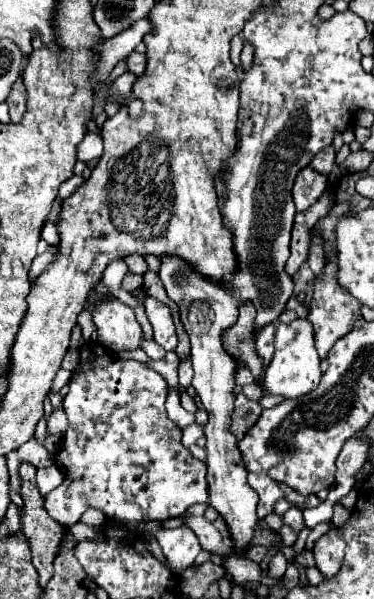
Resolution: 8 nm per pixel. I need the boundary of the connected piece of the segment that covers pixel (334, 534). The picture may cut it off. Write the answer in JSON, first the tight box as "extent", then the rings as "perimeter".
{"extent":[313,528,345,578],"perimeter":[[[331,528],[327,534],[323,534],[315,542],[315,548],[313,548],[315,566],[319,568],[319,572],[325,578],[335,576],[335,572],[341,568],[343,550],[345,550],[345,542],[343,542],[343,538],[341,538],[337,528]]]}

